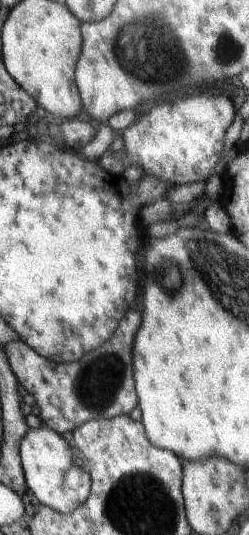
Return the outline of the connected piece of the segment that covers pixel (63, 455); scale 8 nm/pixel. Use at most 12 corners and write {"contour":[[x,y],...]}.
{"contour":[[49,425],[22,442],[30,489],[71,515],[90,499],[91,474]]}

